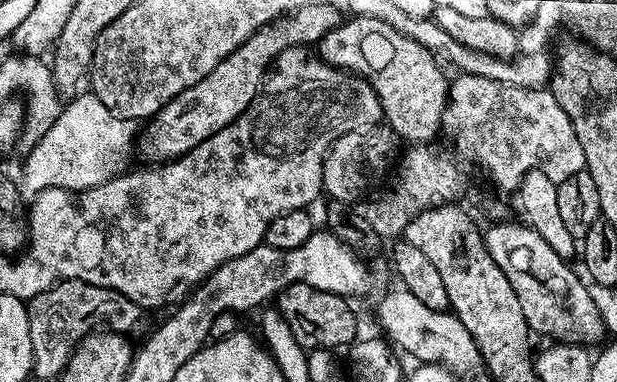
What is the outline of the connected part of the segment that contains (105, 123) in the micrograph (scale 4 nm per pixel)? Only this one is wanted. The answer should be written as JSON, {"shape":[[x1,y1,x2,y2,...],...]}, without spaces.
{"shape":[[92,92,80,94,70,97,62,105,55,124,24,155,25,163,21,166,19,177,22,195,32,196,47,188,89,190,117,177,130,165,129,153,135,150,139,138,138,123,131,119,120,119,109,112]]}

